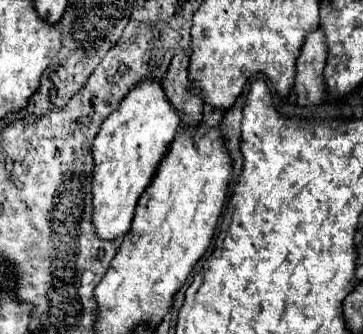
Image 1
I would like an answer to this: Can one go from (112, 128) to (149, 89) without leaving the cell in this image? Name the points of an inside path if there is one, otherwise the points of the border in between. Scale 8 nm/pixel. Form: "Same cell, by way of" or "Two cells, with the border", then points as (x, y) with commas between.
Same cell, by way of (120, 118), (131, 100)

